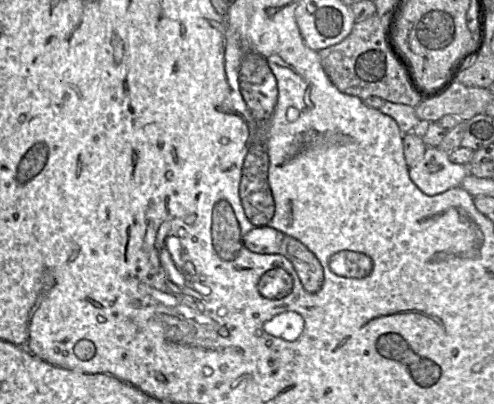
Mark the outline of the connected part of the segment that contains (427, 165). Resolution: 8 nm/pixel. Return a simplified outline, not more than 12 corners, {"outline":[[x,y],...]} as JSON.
{"outline":[[427,147],[409,168],[425,194],[458,187],[469,166],[452,163],[449,153]]}

